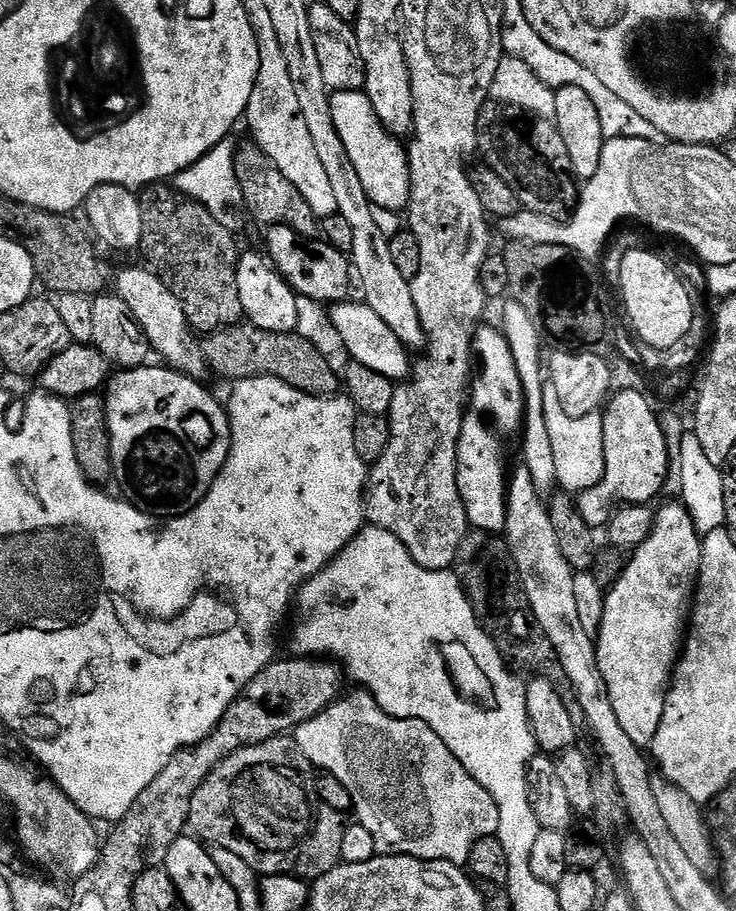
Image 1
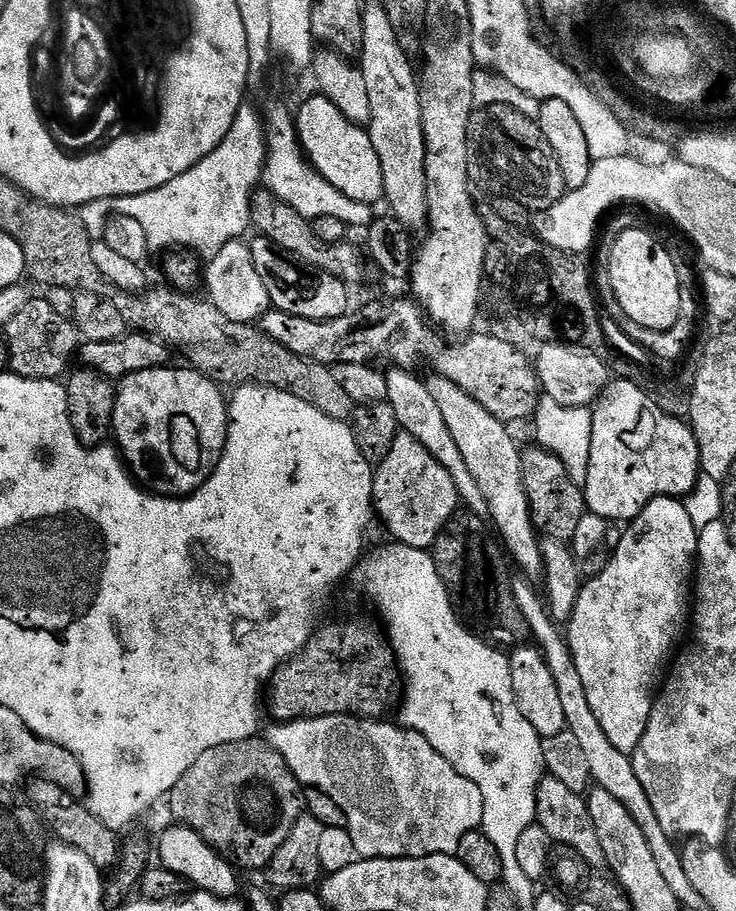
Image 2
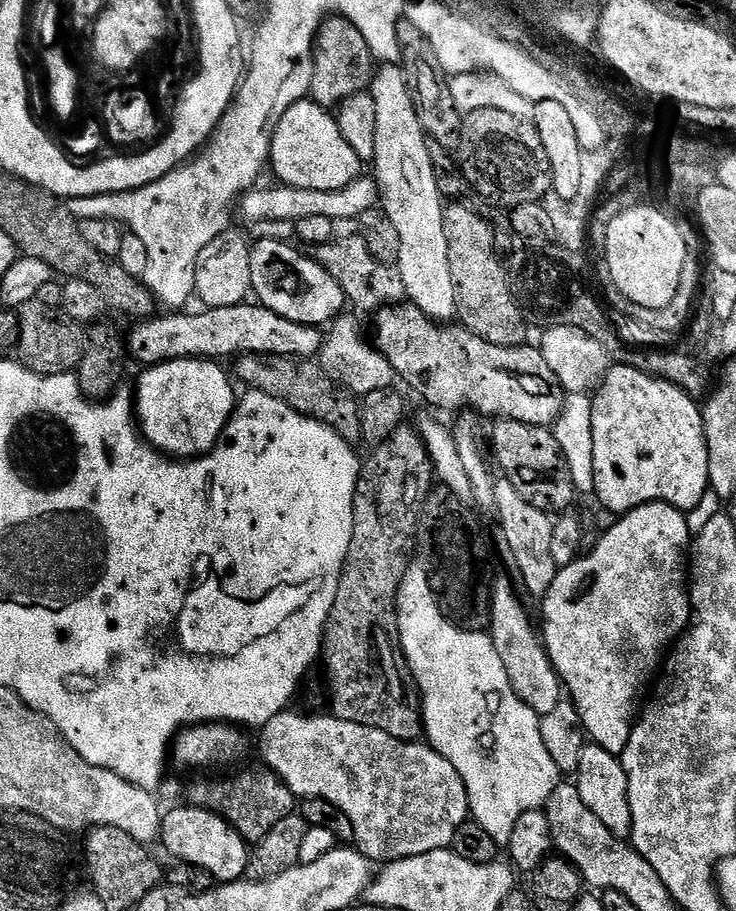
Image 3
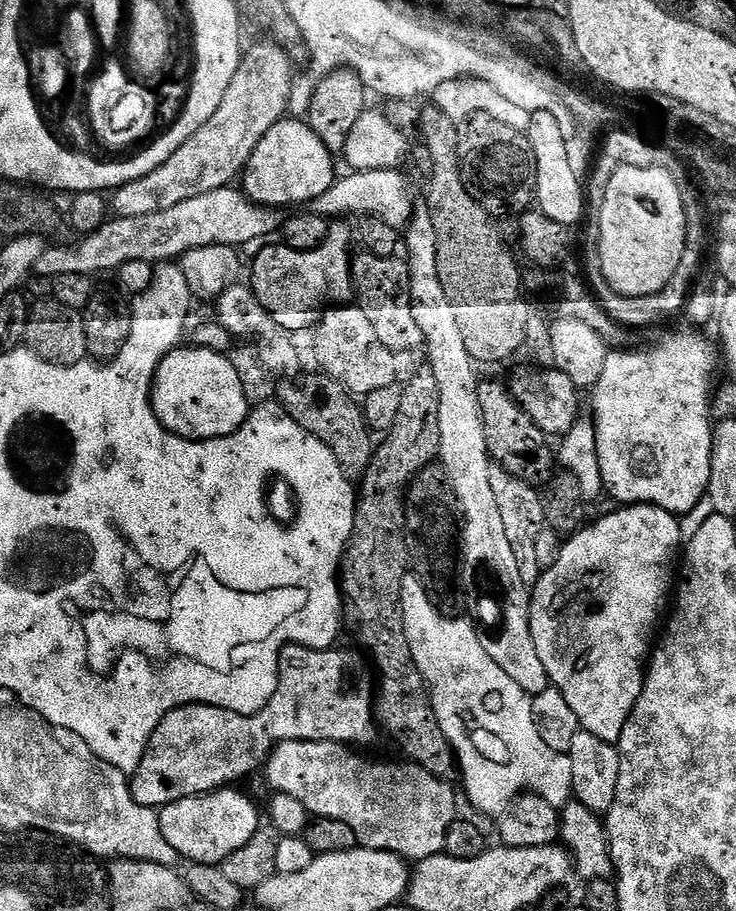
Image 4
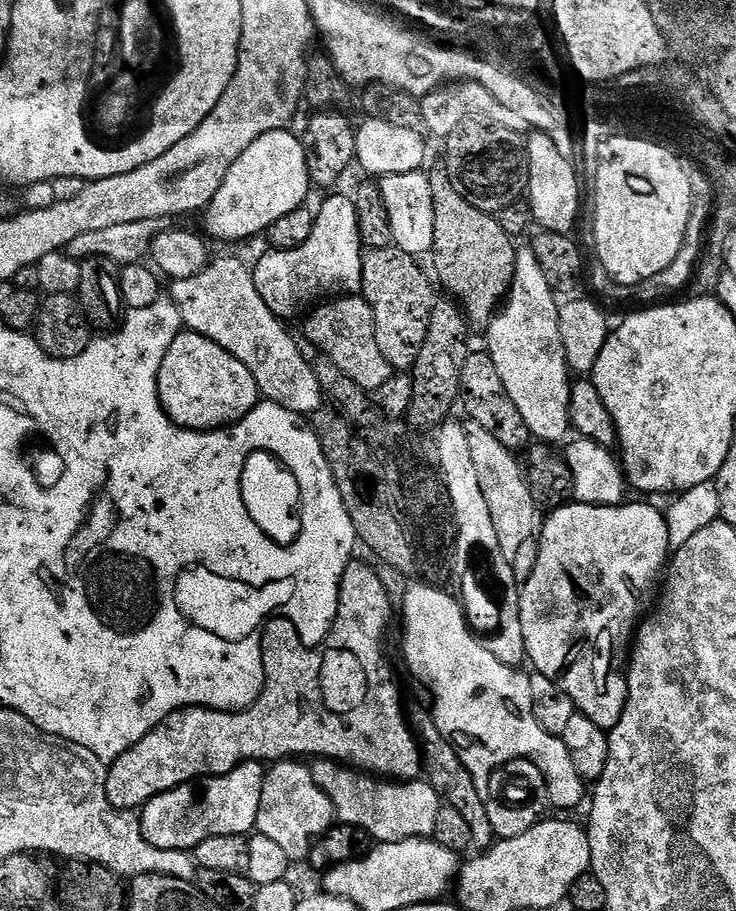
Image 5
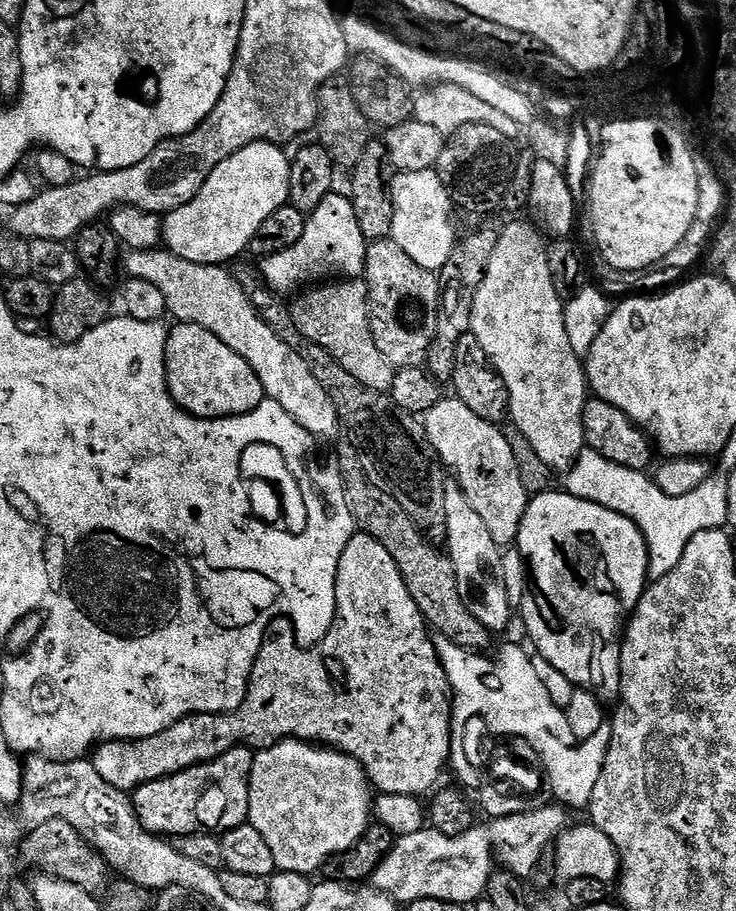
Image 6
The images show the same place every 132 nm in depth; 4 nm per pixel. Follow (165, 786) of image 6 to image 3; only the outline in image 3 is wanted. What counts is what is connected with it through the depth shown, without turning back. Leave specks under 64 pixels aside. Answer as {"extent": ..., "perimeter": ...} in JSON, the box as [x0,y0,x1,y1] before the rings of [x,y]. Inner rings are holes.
{"extent":[160,808,250,881],"perimeter":[[[172,808],[163,813],[160,826],[160,840],[164,848],[173,856],[172,860],[181,864],[192,864],[200,871],[208,873],[213,881],[245,879],[248,870],[250,845],[218,814],[205,808]]]}

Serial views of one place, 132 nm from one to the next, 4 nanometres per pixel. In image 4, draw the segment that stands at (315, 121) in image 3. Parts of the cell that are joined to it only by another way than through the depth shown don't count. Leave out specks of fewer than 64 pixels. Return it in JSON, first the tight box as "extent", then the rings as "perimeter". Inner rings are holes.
{"extent":[242,119,338,206],"perimeter":[[[303,119],[279,120],[258,142],[254,154],[244,166],[242,191],[250,200],[265,206],[280,204],[307,205],[317,200],[338,178],[338,171],[332,165],[334,154],[314,134],[314,130]]]}

